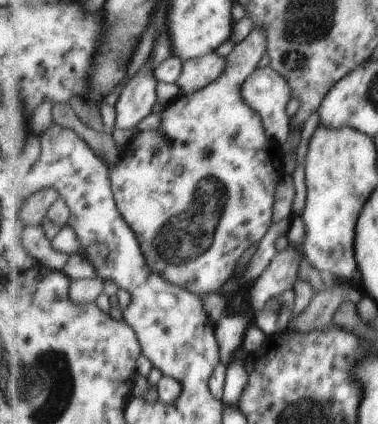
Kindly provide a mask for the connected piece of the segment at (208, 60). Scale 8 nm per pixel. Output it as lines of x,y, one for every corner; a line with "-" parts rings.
216,52
187,61
176,85
181,87
183,95
196,93
213,81
217,81
223,75
225,67
227,67
227,57
219,57
219,53

